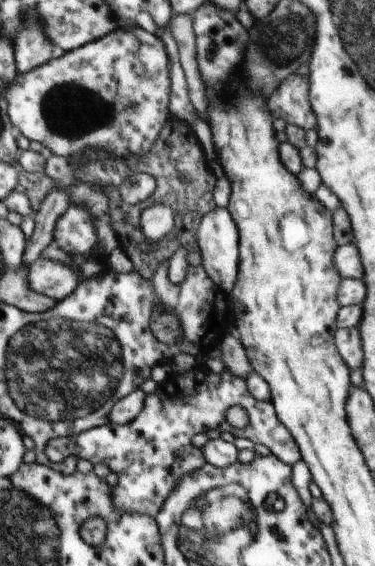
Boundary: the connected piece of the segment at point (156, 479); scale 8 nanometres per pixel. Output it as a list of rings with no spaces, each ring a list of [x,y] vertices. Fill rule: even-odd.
[[[198,363],[193,370],[189,370],[185,374],[172,371],[165,382],[158,384],[155,394],[147,394],[145,406],[140,409],[139,414],[131,422],[124,425],[111,424],[91,428],[87,432],[73,434],[73,436],[67,436],[67,438],[53,438],[45,446],[45,454],[51,462],[62,462],[75,456],[76,458],[89,460],[93,465],[105,464],[113,474],[117,474],[117,485],[113,487],[113,492],[111,492],[113,506],[123,513],[147,514],[147,516],[155,518],[171,491],[179,484],[179,480],[185,474],[189,474],[193,470],[199,470],[206,463],[203,460],[201,449],[193,446],[191,438],[195,434],[205,433],[207,430],[218,430],[220,433],[229,431],[233,436],[248,438],[254,444],[265,444],[271,451],[271,455],[275,455],[289,466],[293,466],[297,460],[301,460],[299,448],[291,440],[289,430],[279,420],[275,420],[275,410],[273,410],[271,402],[255,400],[245,386],[243,378],[233,376],[227,369],[221,374],[213,374],[201,363]],[[236,404],[245,408],[249,416],[249,423],[242,429],[233,427],[226,418],[227,410]]]

